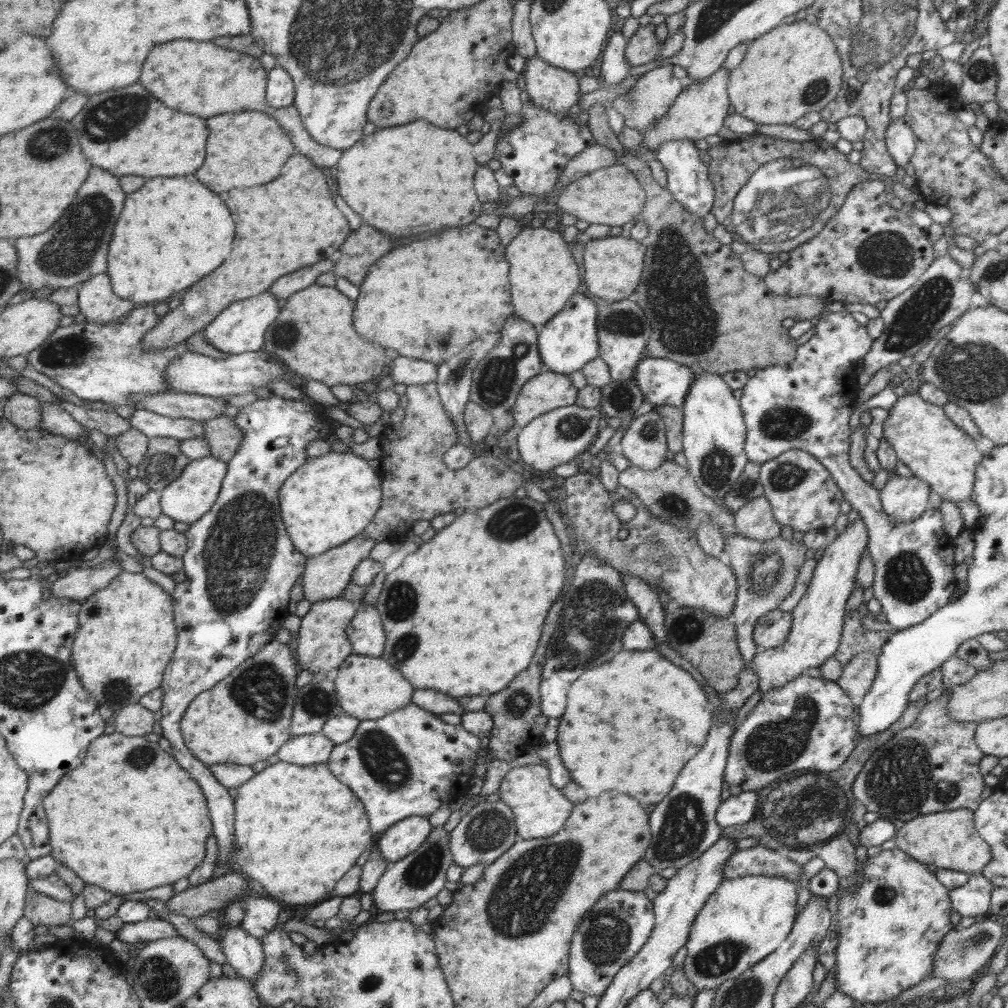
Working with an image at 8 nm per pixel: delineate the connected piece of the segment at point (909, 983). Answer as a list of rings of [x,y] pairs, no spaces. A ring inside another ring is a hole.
[[[894,847],[891,850],[883,850],[875,855],[867,857],[862,863],[864,873],[862,874],[862,884],[858,888],[850,888],[851,885],[845,885],[836,892],[838,896],[838,918],[836,918],[836,930],[838,931],[838,945],[835,949],[836,954],[836,984],[838,984],[838,991],[846,996],[852,997],[858,1005],[863,1004],[876,1004],[886,1002],[887,1000],[894,999],[904,990],[918,985],[925,978],[932,977],[932,964],[934,964],[934,956],[938,952],[940,940],[950,932],[954,927],[950,923],[950,897],[949,889],[945,888],[937,879],[937,876],[926,868],[924,863],[912,858],[907,852]],[[885,891],[894,892],[890,899],[886,899]]]

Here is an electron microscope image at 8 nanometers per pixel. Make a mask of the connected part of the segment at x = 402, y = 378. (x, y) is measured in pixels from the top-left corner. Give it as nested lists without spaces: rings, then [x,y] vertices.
[[[400,356],[388,363],[395,384],[430,384],[438,378],[438,365],[426,360]]]

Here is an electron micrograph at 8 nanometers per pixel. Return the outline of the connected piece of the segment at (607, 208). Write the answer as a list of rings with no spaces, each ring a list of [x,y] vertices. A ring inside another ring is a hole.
[[[621,163],[597,172],[592,172],[578,180],[572,180],[556,202],[560,214],[573,214],[578,220],[590,224],[622,226],[630,220],[639,219],[646,205],[644,190],[636,176]]]

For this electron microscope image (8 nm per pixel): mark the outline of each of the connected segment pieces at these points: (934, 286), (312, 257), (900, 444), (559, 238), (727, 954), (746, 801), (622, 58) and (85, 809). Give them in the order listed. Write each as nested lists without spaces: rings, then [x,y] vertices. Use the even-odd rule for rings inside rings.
[[[949,254],[938,255],[914,286],[888,300],[880,315],[884,319],[884,330],[876,340],[873,340],[873,345],[861,360],[864,369],[857,374],[860,389],[868,384],[870,378],[880,368],[898,362],[904,356],[913,356],[918,350],[922,350],[944,326],[952,325],[970,308],[972,294],[976,292],[976,288],[964,278],[965,274]]]
[[[302,154],[290,156],[280,176],[274,182],[258,188],[224,192],[220,196],[230,208],[232,218],[236,222],[236,240],[232,244],[234,246],[232,258],[224,260],[220,270],[198,280],[186,292],[186,296],[181,296],[180,304],[175,309],[170,309],[150,332],[144,334],[142,345],[146,351],[154,347],[158,349],[173,347],[186,341],[192,334],[202,332],[205,326],[232,303],[268,290],[276,278],[294,272],[300,266],[304,268],[308,264],[316,264],[322,258],[330,258],[334,253],[339,253],[342,242],[350,234],[348,220],[336,208],[328,192],[324,174],[318,168],[314,168],[310,160],[306,160],[306,156]],[[304,244],[308,246],[308,252],[324,252],[324,254],[302,254]]]
[[[918,393],[906,394],[895,402],[882,425],[882,437],[896,450],[897,460],[902,460],[916,477],[930,483],[932,490],[943,500],[962,502],[970,499],[975,470],[983,457],[976,441],[955,425],[942,407],[928,403]]]
[[[531,225],[507,245],[506,260],[510,262],[510,284],[515,315],[537,329],[564,308],[570,297],[581,290],[580,270],[564,236],[555,229]]]
[[[756,875],[723,879],[691,924],[684,975],[698,990],[718,988],[774,952],[792,932],[800,884],[784,877]]]
[[[742,791],[738,795],[730,795],[718,806],[715,819],[722,828],[750,822],[756,814],[758,799],[756,791]]]
[[[614,32],[607,40],[606,48],[602,54],[602,78],[610,85],[620,84],[624,82],[626,77],[633,74],[635,68],[630,66],[626,59],[626,46],[628,39],[622,33]]]
[[[119,732],[102,734],[99,738],[96,738],[90,744],[82,764],[68,774],[64,774],[64,778],[56,784],[56,788],[52,792],[48,792],[48,796],[42,802],[44,802],[44,811],[46,811],[46,817],[48,817],[48,826],[50,826],[50,847],[52,847],[50,854],[56,862],[66,863],[70,869],[74,869],[74,872],[84,880],[86,885],[96,885],[115,895],[132,897],[144,890],[173,884],[188,877],[194,867],[197,864],[200,865],[204,860],[206,840],[213,833],[213,824],[208,812],[206,797],[204,797],[200,785],[190,776],[190,773],[180,767],[178,761],[156,742],[149,742],[146,738],[140,736],[123,736]]]

